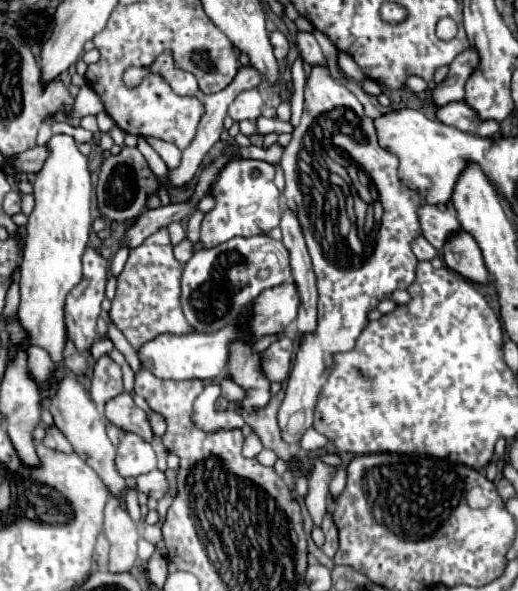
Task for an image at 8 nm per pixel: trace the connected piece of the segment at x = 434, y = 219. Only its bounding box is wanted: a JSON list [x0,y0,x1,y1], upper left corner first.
[417,204,461,250]

